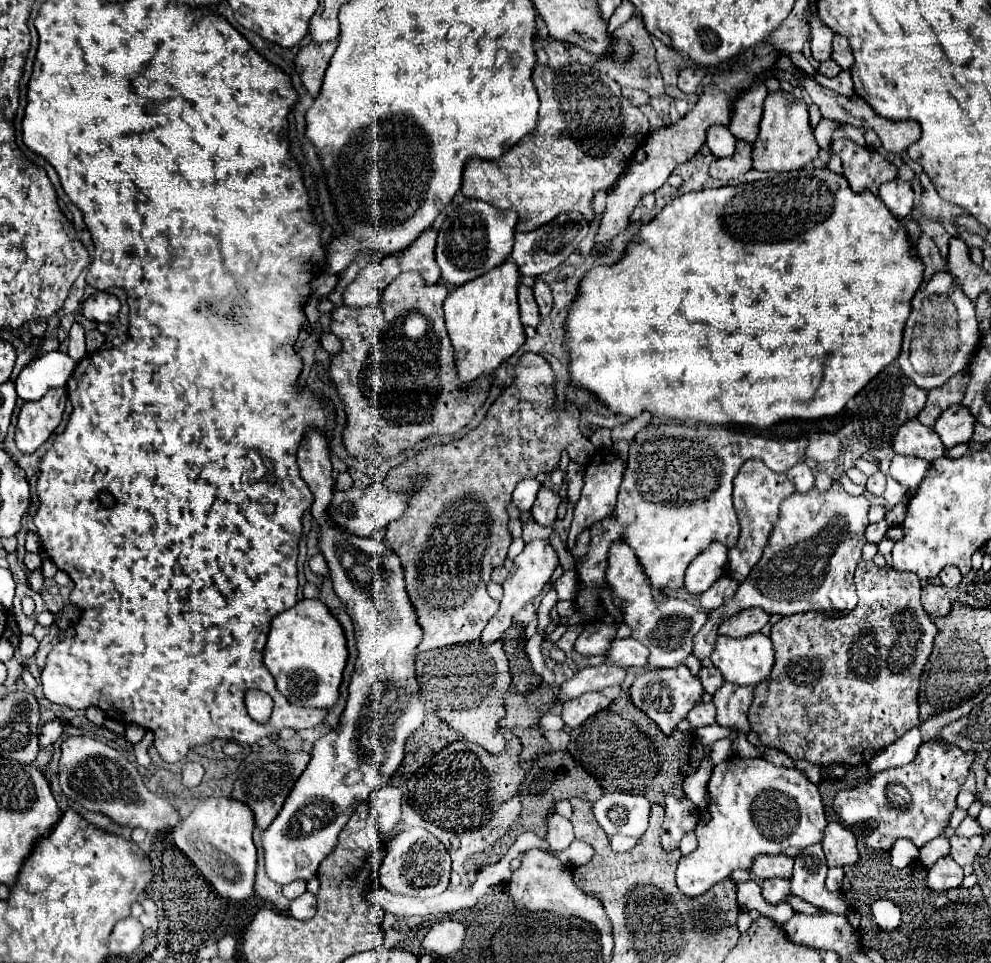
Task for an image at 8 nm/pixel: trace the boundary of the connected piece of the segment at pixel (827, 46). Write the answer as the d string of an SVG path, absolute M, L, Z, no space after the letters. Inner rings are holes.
M816 9L812 11L812 17L810 17L810 33L812 33L812 41L810 41L812 57L818 61L828 61L832 57L834 31L820 21Z

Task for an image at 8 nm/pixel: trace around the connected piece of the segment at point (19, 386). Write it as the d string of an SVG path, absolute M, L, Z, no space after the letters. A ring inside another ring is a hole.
M62 351L42 353L38 359L28 363L14 381L16 393L24 401L40 399L50 387L66 387L74 367L76 363Z

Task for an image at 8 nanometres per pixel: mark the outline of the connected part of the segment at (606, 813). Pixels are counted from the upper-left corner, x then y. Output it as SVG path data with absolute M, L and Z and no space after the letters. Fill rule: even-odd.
M610 793L594 803L594 815L608 835L642 837L648 827L650 801L642 795Z

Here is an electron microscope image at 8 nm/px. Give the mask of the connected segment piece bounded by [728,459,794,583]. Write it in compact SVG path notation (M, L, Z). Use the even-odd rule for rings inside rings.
M748 459L740 467L740 471L734 479L734 509L738 513L742 533L740 533L738 543L728 553L728 559L730 559L728 561L728 573L738 583L742 583L748 577L754 563L762 557L770 529L772 529L774 521L778 519L778 507L792 493L794 493L794 485L788 481L788 477L784 473L770 471L760 459Z

